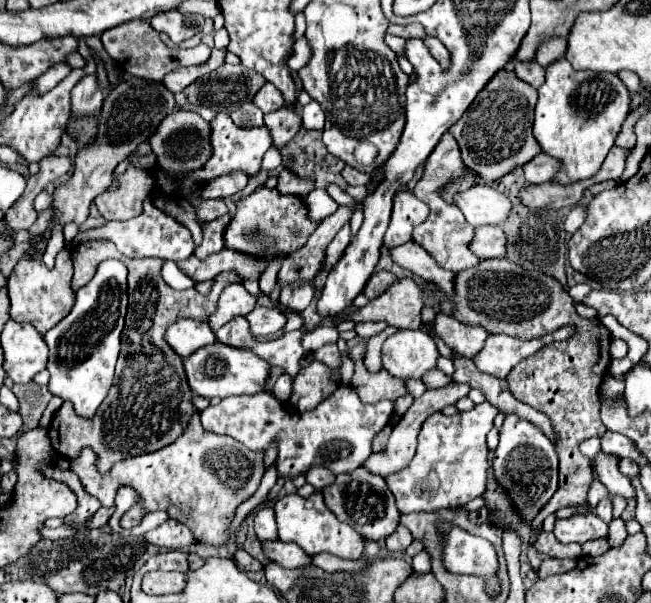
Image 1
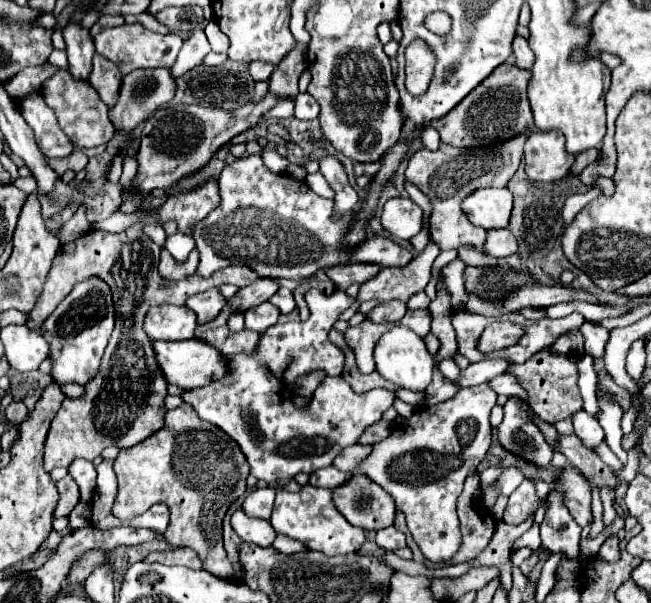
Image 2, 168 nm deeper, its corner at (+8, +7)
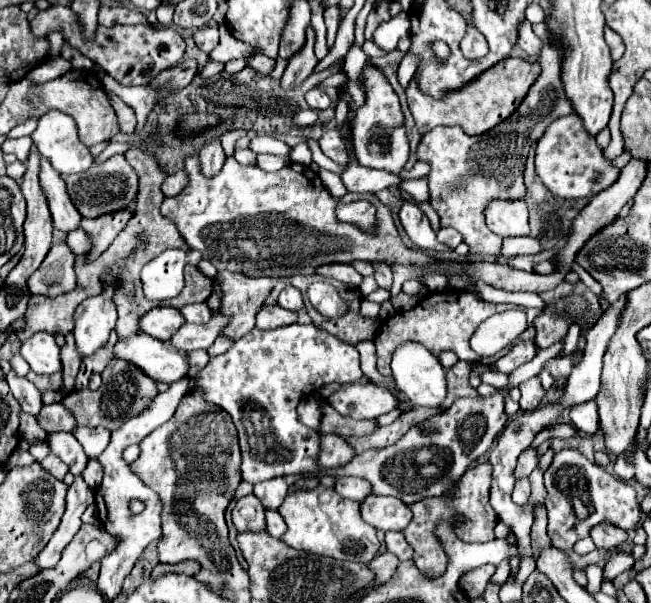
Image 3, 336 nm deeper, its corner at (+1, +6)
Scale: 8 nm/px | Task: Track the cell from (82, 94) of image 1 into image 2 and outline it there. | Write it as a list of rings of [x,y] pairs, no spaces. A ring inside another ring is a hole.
[[[69,23],[63,29],[63,37],[67,43],[67,55],[69,55],[69,67],[73,79],[77,81],[89,81],[91,75],[91,57],[93,57],[93,41],[89,37],[89,31],[81,29],[79,23]]]

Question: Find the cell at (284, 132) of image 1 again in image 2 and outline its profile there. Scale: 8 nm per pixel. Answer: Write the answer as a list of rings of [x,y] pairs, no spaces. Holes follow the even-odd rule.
[[[297,45],[277,67],[273,77],[269,79],[269,93],[273,93],[279,101],[281,99],[295,99],[297,97],[297,81],[307,67],[307,47]]]

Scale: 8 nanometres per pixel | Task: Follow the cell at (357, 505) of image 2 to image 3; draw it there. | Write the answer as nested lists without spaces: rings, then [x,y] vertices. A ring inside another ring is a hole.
[[[370,494],[368,498],[364,498],[360,508],[362,508],[362,518],[370,526],[384,530],[384,532],[404,530],[412,520],[410,508],[404,506],[404,502],[400,502],[398,498],[392,498],[392,496]]]

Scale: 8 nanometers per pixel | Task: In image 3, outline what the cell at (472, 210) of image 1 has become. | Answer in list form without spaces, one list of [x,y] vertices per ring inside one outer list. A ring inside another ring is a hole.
[[[494,200],[486,208],[486,224],[502,238],[528,236],[528,206],[524,200]]]

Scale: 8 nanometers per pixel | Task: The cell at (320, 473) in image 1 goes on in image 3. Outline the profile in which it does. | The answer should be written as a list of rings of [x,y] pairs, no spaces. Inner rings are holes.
[[[336,478],[336,492],[348,500],[362,502],[372,494],[372,484],[364,482],[364,478]]]

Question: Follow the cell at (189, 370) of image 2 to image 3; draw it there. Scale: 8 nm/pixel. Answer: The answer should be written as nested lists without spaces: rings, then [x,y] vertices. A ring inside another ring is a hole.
[[[148,334],[118,338],[112,356],[134,364],[156,382],[172,384],[188,374],[188,356],[168,342],[148,338]]]

